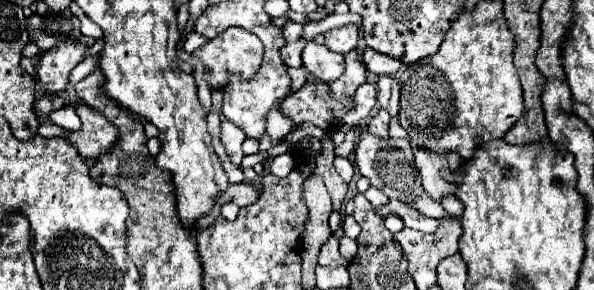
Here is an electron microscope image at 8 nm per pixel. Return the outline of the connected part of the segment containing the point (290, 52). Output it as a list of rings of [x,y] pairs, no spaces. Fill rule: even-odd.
[[[301,37],[301,39],[293,41],[293,43],[287,43],[287,45],[281,49],[281,57],[283,57],[283,61],[285,61],[287,67],[301,67],[301,51],[303,51],[303,47],[305,47],[307,43],[309,43],[309,41]]]

